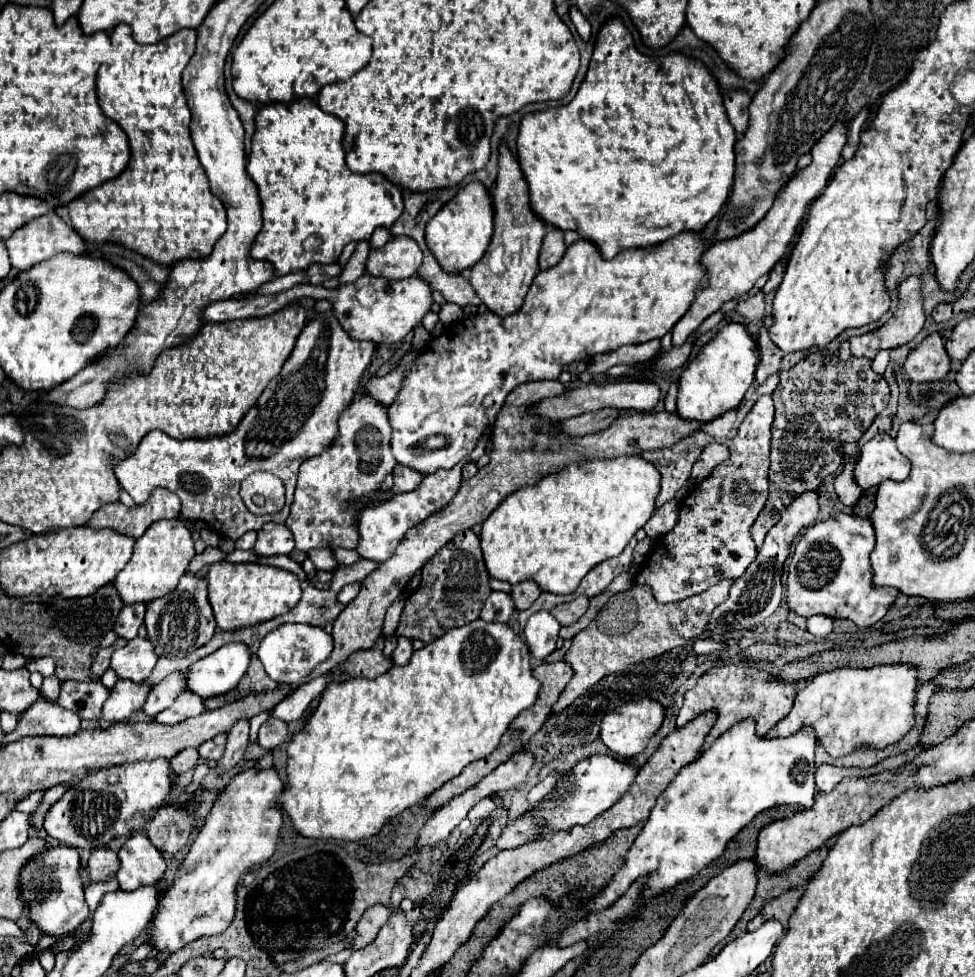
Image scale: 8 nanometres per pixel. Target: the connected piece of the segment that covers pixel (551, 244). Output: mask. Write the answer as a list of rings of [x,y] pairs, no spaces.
[[[550,227],[544,241],[542,241],[542,249],[540,249],[540,269],[550,269],[550,267],[558,265],[564,251],[566,251],[564,233]]]

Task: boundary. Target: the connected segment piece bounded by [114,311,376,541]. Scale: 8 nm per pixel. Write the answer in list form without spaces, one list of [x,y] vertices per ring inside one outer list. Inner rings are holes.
[[[334,311],[316,313],[298,335],[296,347],[278,379],[268,383],[256,405],[232,433],[182,441],[162,431],[148,433],[134,455],[114,467],[114,473],[136,503],[144,503],[154,487],[166,487],[180,497],[184,519],[202,519],[216,533],[234,541],[250,529],[260,531],[268,521],[284,523],[300,463],[322,453],[338,435],[338,417],[352,403],[374,351],[376,345],[372,341],[354,341],[344,333]],[[254,471],[270,471],[282,479],[286,487],[284,509],[272,515],[254,515],[246,509],[240,497],[240,483]]]

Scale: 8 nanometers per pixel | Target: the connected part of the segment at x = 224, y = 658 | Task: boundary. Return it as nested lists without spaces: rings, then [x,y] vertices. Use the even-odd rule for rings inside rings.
[[[242,641],[228,643],[188,667],[188,691],[212,697],[232,691],[250,667],[252,653]]]

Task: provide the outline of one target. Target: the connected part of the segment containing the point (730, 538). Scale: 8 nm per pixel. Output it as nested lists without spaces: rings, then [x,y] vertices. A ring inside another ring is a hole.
[[[762,395],[742,421],[736,437],[730,441],[730,459],[720,463],[710,477],[684,497],[682,505],[686,509],[680,509],[678,523],[654,545],[646,559],[646,569],[642,569],[634,581],[648,585],[658,603],[682,601],[706,591],[722,579],[738,579],[756,559],[750,525],[756,521],[768,497],[772,419],[772,397]]]

